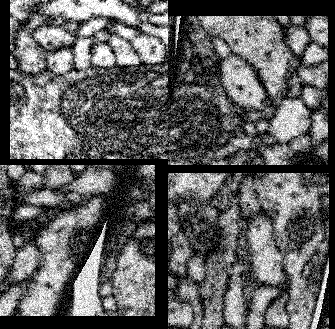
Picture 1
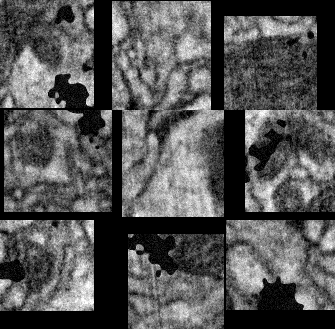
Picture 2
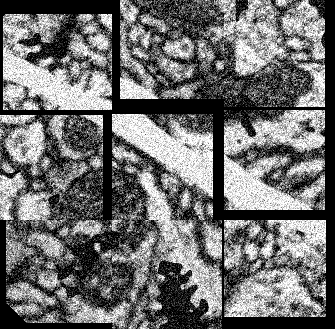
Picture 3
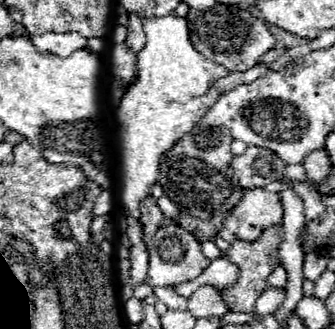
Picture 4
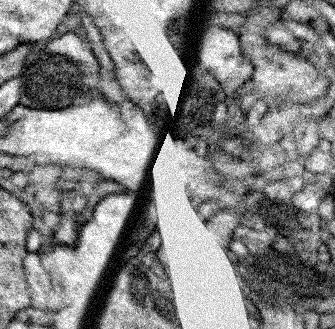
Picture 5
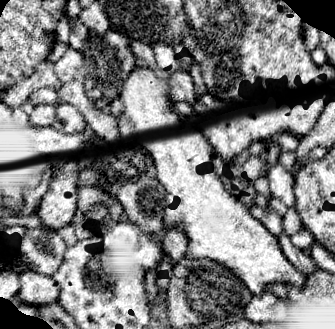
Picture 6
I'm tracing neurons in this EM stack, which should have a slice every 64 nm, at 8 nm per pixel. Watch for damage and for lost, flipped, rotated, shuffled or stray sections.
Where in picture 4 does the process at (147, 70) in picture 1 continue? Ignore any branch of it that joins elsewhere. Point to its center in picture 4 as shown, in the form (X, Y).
(78, 303)

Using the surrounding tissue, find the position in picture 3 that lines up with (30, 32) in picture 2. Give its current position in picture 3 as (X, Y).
(224, 86)

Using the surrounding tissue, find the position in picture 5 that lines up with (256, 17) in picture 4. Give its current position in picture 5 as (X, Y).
(42, 45)

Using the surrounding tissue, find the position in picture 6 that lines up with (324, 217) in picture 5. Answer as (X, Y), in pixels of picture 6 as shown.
(67, 42)

